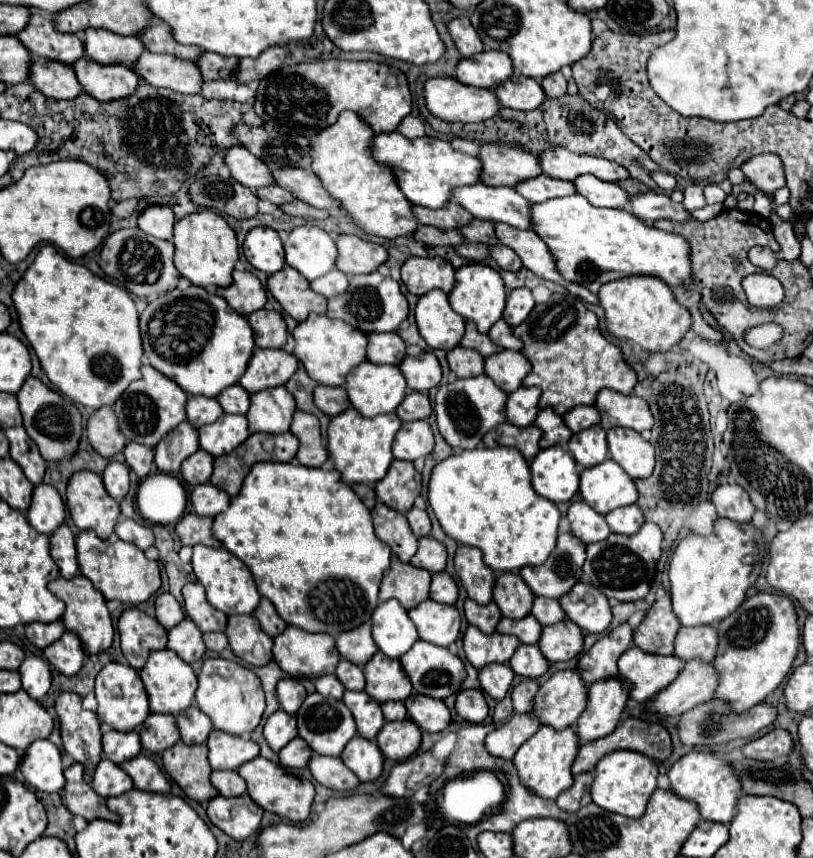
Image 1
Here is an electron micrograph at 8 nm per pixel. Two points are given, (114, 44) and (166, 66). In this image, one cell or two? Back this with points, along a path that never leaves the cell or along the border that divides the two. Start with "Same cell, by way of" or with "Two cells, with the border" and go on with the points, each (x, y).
Two cells, with the border (130, 66), (133, 65), (135, 61), (137, 61), (137, 59), (144, 53), (145, 50)

